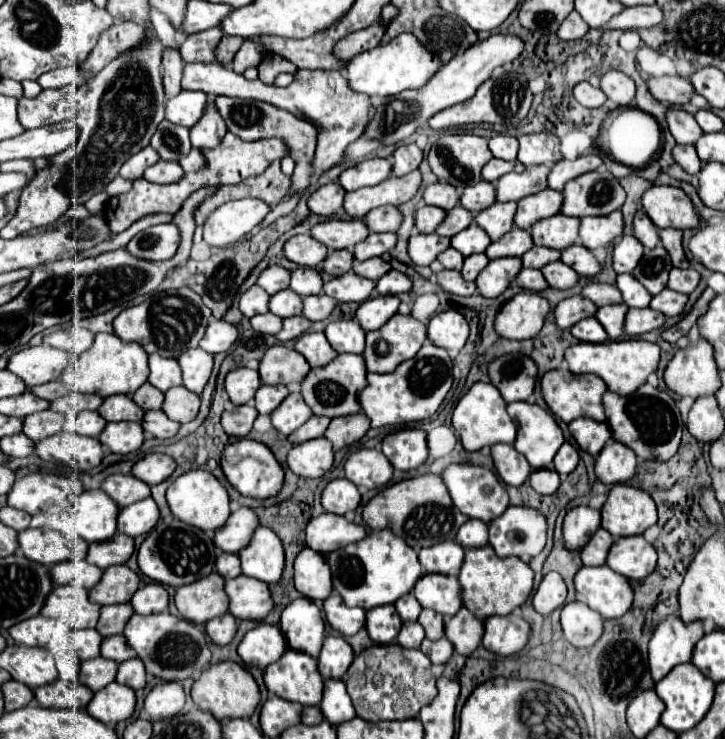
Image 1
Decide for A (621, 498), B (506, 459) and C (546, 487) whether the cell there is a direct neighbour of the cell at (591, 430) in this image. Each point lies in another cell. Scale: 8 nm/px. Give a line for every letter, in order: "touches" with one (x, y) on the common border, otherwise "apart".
A: apart
B: apart
C: apart

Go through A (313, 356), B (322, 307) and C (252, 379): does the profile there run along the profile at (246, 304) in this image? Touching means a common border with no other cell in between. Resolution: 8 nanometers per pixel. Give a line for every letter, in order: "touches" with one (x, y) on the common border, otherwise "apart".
A: apart
B: apart
C: apart

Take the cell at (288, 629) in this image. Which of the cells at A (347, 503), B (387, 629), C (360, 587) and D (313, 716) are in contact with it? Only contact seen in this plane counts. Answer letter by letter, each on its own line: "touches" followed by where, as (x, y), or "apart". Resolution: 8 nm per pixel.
A: apart
B: apart
C: apart
D: apart

